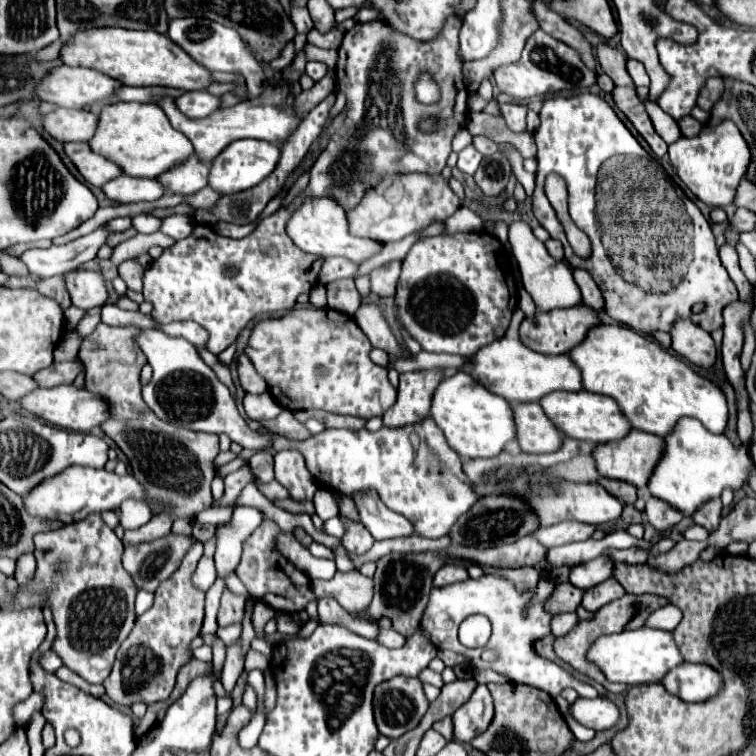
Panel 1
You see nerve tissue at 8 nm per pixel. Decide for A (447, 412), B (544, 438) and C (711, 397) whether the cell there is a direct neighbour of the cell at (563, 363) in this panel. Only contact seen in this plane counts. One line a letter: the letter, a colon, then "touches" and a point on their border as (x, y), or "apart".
A: touches (485, 387)
B: touches (524, 402)
C: touches (577, 368)

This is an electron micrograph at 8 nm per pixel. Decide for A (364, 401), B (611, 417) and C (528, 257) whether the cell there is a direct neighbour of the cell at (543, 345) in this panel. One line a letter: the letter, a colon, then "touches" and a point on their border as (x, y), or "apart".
A: apart
B: apart
C: touches (557, 308)

